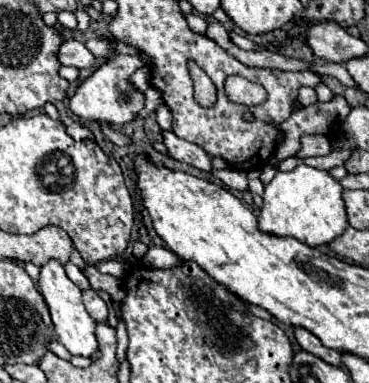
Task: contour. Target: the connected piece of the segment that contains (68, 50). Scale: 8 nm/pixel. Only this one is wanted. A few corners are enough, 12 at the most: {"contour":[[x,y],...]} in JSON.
{"contour":[[66,40],[58,58],[64,66],[90,68],[94,54],[78,40]]}

